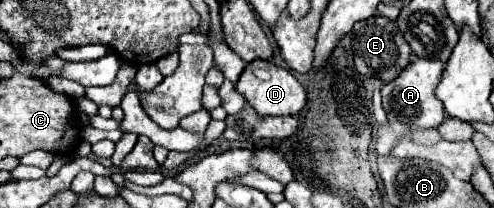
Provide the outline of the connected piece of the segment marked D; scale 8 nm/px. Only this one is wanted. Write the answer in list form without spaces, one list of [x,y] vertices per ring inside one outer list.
[[[254,59],[246,65],[246,71],[242,71],[240,79],[236,81],[236,91],[240,91],[240,95],[260,115],[296,115],[306,105],[306,91],[298,83],[298,79],[290,71],[262,59]]]

